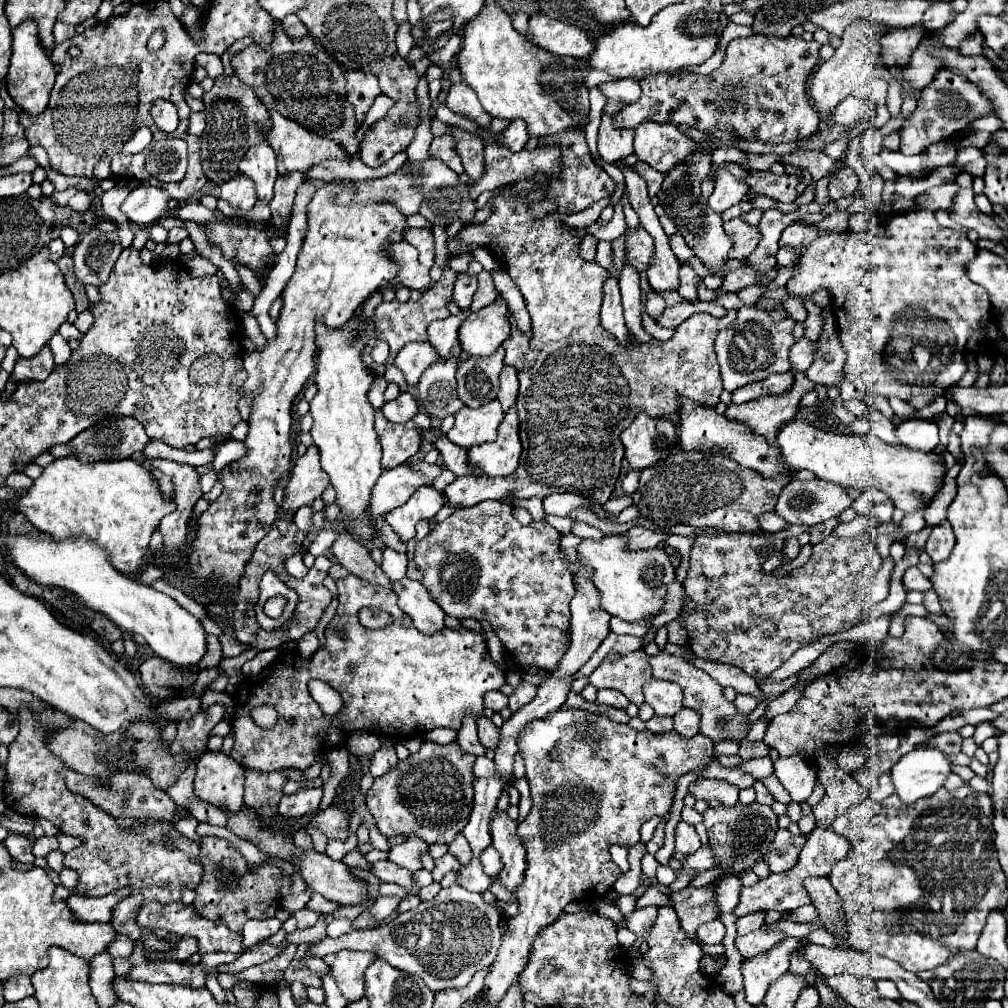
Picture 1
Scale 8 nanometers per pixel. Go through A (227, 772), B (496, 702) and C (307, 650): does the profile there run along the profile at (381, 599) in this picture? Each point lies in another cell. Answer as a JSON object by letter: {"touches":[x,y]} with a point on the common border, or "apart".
{"A":{"touches":[236,761]},"B":{"touches":[485,694]},"C":{"touches":[311,654]}}

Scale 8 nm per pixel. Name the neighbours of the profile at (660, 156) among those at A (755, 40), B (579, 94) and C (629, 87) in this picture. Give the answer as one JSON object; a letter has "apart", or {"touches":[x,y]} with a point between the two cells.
{"A":{"touches":[658,122]},"B":"apart","C":"apart"}

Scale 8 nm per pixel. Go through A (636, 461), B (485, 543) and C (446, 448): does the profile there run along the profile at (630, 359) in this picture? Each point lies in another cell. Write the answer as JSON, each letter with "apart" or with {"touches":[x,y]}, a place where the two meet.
{"A":{"touches":[631,423]},"B":{"touches":[479,502]},"C":{"touches":[467,474]}}

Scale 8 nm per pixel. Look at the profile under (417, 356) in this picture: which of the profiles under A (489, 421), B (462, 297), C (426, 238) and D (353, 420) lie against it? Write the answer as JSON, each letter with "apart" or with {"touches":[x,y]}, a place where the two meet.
{"A":"apart","B":"apart","C":"apart","D":"apart"}

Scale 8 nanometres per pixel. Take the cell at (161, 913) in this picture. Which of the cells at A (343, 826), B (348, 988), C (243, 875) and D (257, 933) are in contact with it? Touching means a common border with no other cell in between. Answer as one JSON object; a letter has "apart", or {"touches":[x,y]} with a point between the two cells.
{"A":"apart","B":"apart","C":{"touches":[214,921]},"D":{"touches":[242,941]}}

